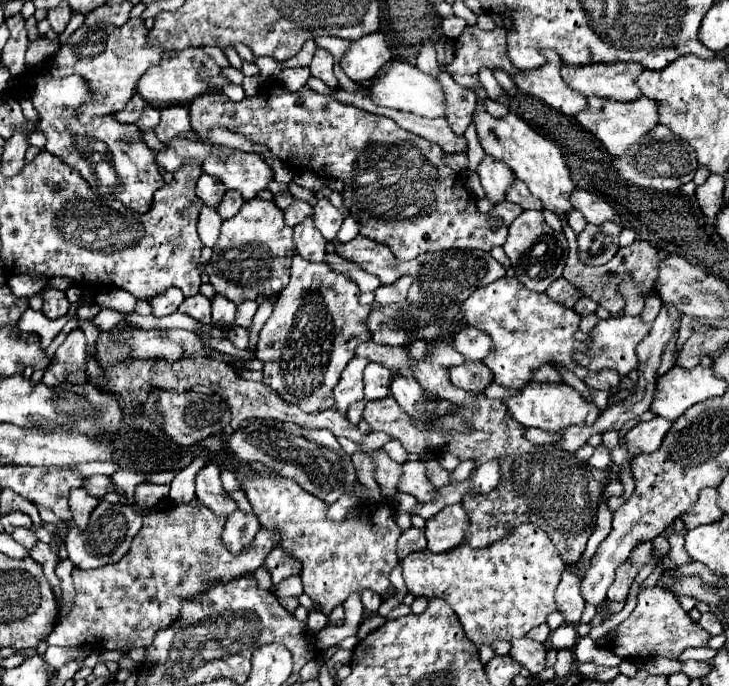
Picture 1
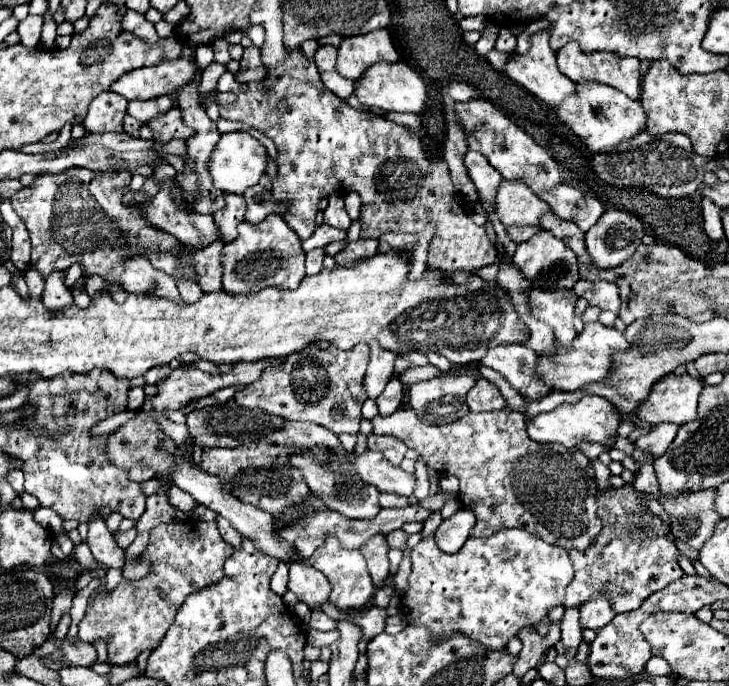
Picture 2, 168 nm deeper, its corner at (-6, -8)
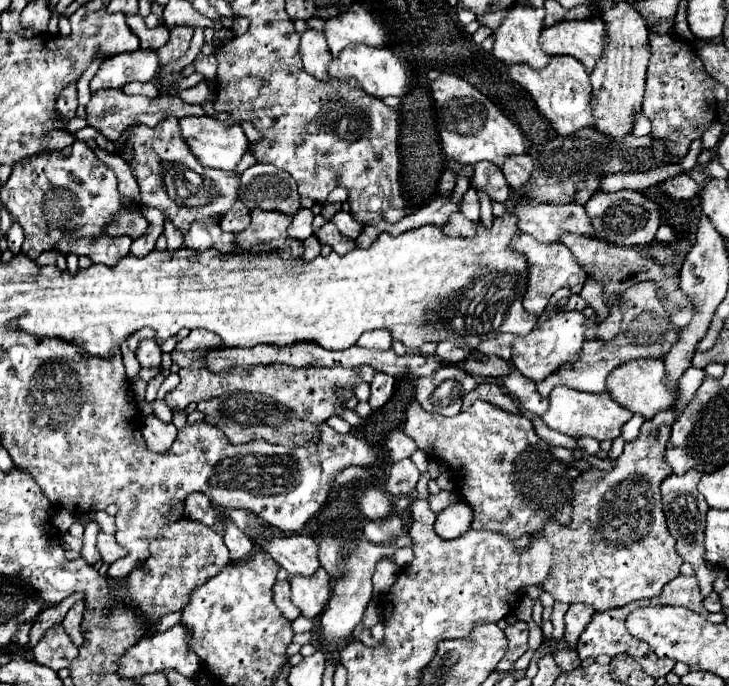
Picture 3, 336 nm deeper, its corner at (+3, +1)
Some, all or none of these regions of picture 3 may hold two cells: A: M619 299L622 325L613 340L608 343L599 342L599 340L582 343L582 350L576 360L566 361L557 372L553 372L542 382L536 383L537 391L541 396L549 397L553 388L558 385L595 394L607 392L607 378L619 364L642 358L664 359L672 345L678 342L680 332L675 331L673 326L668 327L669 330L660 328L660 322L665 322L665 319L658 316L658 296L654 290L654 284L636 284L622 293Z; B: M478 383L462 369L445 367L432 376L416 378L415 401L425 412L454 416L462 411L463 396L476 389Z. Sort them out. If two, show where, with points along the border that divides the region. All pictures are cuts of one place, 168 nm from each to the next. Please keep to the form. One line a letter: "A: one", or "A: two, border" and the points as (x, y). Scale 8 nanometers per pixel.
A: one
B: one

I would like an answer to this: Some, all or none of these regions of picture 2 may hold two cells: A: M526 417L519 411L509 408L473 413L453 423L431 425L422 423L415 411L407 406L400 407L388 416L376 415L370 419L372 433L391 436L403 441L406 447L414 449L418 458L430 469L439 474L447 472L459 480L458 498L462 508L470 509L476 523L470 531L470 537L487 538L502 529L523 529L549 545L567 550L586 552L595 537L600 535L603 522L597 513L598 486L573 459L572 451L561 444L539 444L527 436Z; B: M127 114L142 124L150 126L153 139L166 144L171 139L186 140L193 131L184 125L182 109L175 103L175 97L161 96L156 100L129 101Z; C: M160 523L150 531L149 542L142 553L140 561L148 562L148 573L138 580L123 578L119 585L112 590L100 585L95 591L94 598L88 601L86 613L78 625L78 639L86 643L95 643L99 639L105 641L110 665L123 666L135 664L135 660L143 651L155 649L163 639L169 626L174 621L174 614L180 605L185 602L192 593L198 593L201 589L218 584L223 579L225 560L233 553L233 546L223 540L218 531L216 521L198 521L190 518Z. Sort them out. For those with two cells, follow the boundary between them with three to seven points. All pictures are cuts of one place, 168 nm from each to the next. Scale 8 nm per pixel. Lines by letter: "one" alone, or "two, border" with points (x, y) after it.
A: one
B: two, border (175, 103), (165, 113), (157, 115), (146, 124)
C: one

